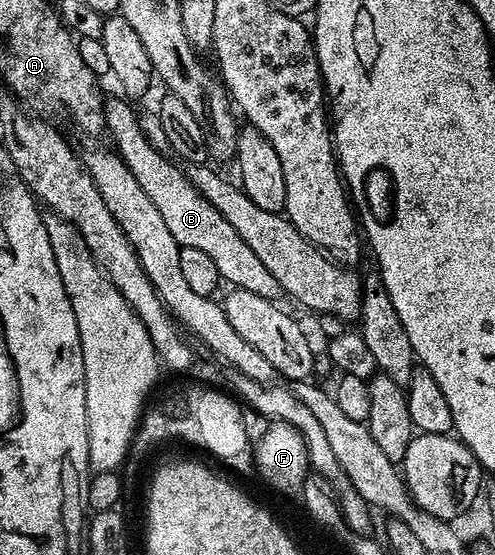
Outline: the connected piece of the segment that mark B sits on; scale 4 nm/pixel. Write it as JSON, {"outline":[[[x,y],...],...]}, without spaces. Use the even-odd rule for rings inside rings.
{"outline":[[[110,97],[105,101],[104,130],[112,137],[111,145],[126,164],[126,168],[134,172],[134,180],[138,180],[142,192],[146,192],[154,208],[158,208],[158,213],[169,232],[173,234],[174,240],[178,240],[180,247],[199,248],[206,252],[206,256],[214,260],[221,279],[229,287],[254,292],[254,296],[279,299],[282,291],[278,280],[274,280],[274,275],[263,266],[262,260],[258,260],[258,256],[248,247],[246,240],[242,240],[242,236],[234,232],[234,228],[226,221],[226,216],[222,216],[222,212],[218,212],[218,208],[214,208],[214,204],[210,204],[210,200],[206,200],[206,196],[199,194],[194,184],[190,184],[183,169],[179,165],[176,167],[177,163],[165,151],[154,148],[154,144],[146,140],[137,111],[132,111],[127,106],[129,103],[124,102]]]}

